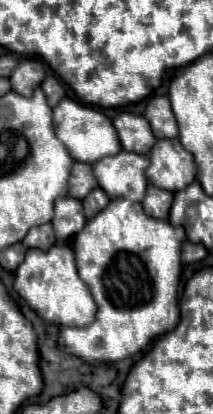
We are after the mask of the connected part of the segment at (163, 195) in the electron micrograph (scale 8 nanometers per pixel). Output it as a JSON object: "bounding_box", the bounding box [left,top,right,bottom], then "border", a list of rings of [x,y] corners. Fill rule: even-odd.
{"bounding_box":[142,186,174,220],"border":[[[148,186],[148,192],[146,192],[146,198],[142,202],[144,206],[144,212],[152,218],[162,218],[166,220],[168,218],[168,206],[172,204],[172,198],[174,194],[168,192],[168,190],[162,190],[158,186]]]}

